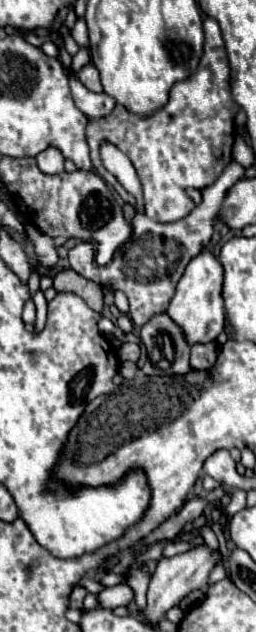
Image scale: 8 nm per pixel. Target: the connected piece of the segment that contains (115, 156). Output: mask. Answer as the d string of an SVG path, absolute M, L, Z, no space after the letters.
M102 144L100 156L106 170L118 178L118 182L136 198L136 202L142 200L142 186L130 158L124 152L120 152L114 144Z

